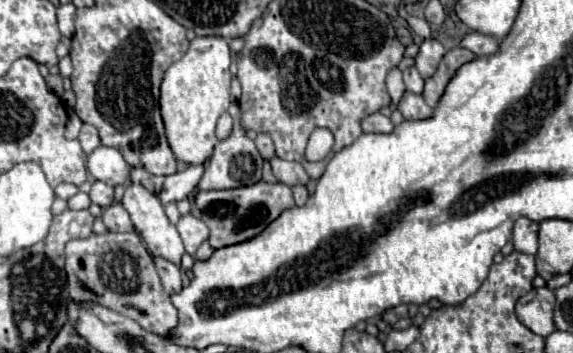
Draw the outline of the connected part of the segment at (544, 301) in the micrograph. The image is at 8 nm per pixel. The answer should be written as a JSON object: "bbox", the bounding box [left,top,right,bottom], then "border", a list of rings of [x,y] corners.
{"bbox":[516,288,556,336],"border":[[[532,288],[516,302],[516,318],[538,336],[548,336],[556,330],[552,322],[554,314],[554,292],[550,288]]]}

